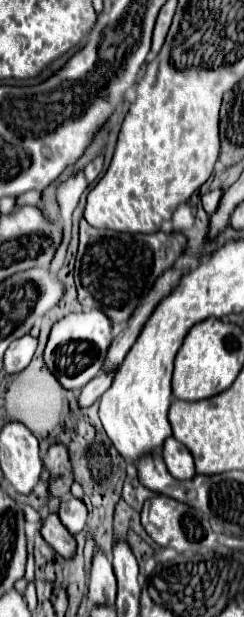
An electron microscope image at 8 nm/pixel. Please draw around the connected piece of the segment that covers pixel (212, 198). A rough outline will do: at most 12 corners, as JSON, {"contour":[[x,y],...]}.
{"contour":[[206,192],[202,206],[212,214],[220,202],[222,192]]}

